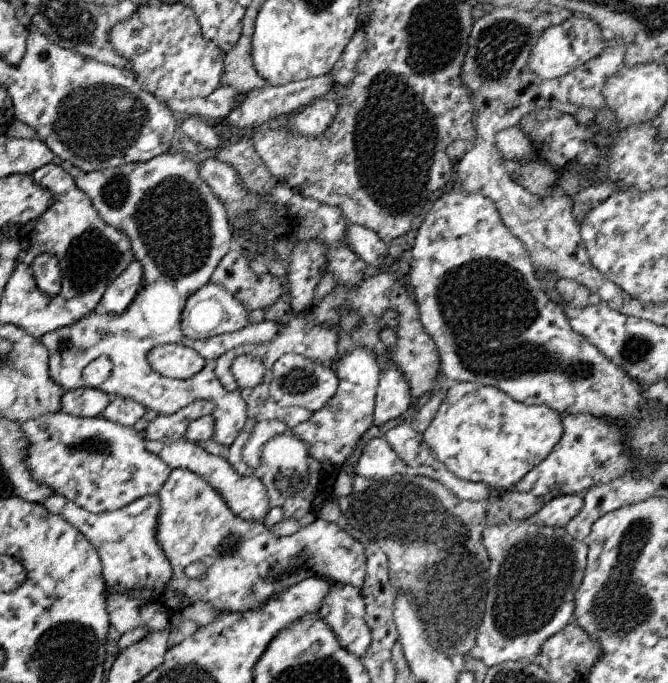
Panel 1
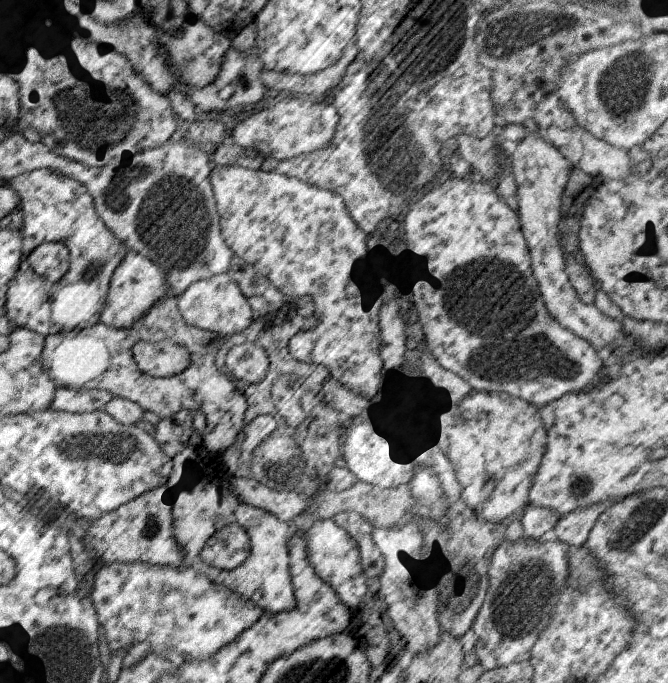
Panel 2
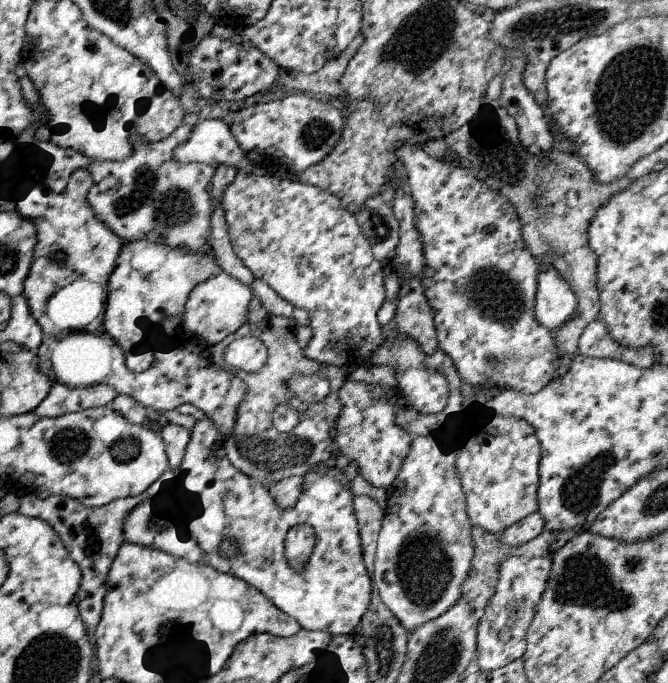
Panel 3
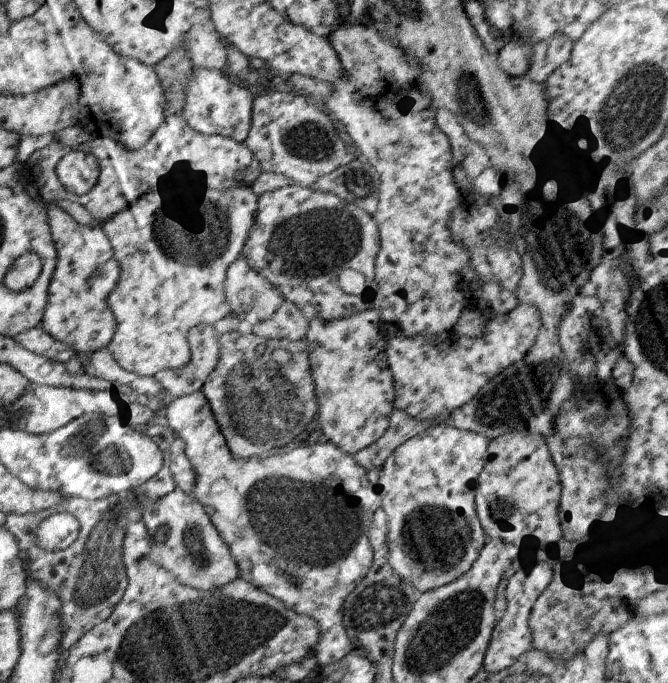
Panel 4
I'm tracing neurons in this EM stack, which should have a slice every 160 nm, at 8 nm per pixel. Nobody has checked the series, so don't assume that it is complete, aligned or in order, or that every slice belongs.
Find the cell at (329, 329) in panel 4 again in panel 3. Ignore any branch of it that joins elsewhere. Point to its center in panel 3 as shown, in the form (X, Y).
(366, 432)

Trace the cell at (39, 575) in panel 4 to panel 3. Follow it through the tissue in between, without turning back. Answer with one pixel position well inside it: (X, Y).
(92, 536)

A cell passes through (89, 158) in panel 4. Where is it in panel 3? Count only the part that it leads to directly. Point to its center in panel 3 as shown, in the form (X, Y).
(64, 225)

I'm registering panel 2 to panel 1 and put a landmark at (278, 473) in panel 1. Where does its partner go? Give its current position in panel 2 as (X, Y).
(278, 473)

